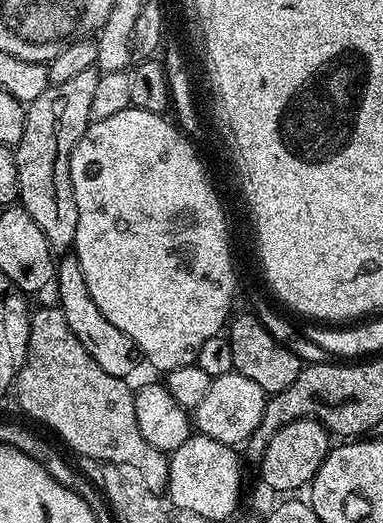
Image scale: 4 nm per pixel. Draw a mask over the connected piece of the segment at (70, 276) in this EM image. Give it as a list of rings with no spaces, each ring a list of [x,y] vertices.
[[[63,255],[58,258],[55,266],[55,280],[53,289],[59,292],[57,308],[65,315],[65,323],[69,323],[69,331],[81,339],[81,347],[93,355],[103,370],[109,371],[109,375],[130,378],[130,373],[135,369],[135,357],[137,361],[137,350],[133,339],[125,335],[125,331],[113,327],[105,315],[101,315],[97,303],[93,303],[93,295],[89,295],[89,286],[85,284],[85,274],[81,271],[81,263],[73,255]]]

